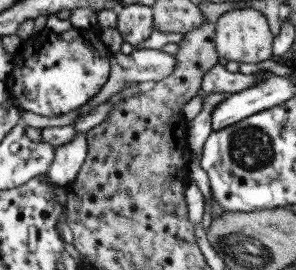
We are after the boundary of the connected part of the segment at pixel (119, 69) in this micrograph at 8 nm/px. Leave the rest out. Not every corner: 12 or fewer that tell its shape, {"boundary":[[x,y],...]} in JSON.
{"boundary":[[163,50],[112,53],[101,91],[77,110],[77,119],[129,83],[159,82],[177,59]]}

